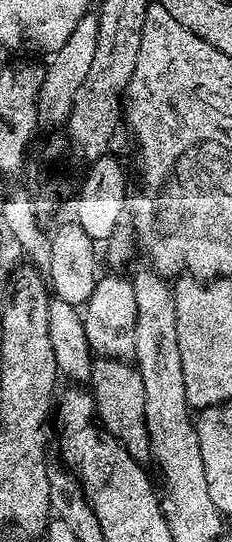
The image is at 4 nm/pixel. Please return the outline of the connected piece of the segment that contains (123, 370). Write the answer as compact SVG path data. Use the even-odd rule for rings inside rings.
M104 356L93 361L88 381L96 405L96 416L102 427L109 430L139 462L151 459L150 435L146 425L146 399L142 375L133 363L122 358Z

